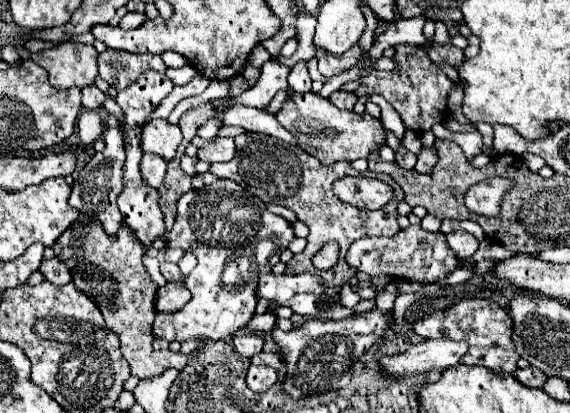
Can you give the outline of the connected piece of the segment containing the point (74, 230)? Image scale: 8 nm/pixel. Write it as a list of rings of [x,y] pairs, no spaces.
[[[80,216],[54,244],[52,250],[56,258],[62,260],[72,276],[74,284],[80,292],[88,294],[100,312],[104,314],[106,326],[120,336],[122,354],[130,364],[130,372],[140,380],[148,380],[152,376],[162,374],[166,368],[184,370],[184,366],[196,358],[190,354],[176,352],[156,352],[152,348],[152,322],[156,318],[156,290],[158,286],[152,282],[150,274],[142,266],[140,258],[146,252],[138,238],[126,226],[120,228],[116,238],[110,238],[102,226],[92,216]]]

